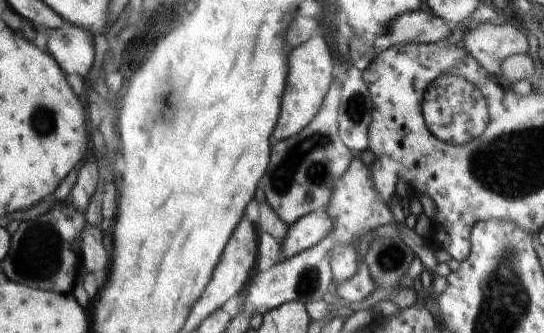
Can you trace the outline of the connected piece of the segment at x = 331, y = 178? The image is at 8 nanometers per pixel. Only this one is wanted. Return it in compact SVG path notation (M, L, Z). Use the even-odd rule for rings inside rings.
M333 79L319 112L311 122L295 136L277 142L277 146L271 148L269 168L261 178L263 194L269 206L288 226L311 211L325 210L332 195L333 185L345 174L351 159L355 157L355 153L343 144L338 133L338 108L341 95L342 83Z

